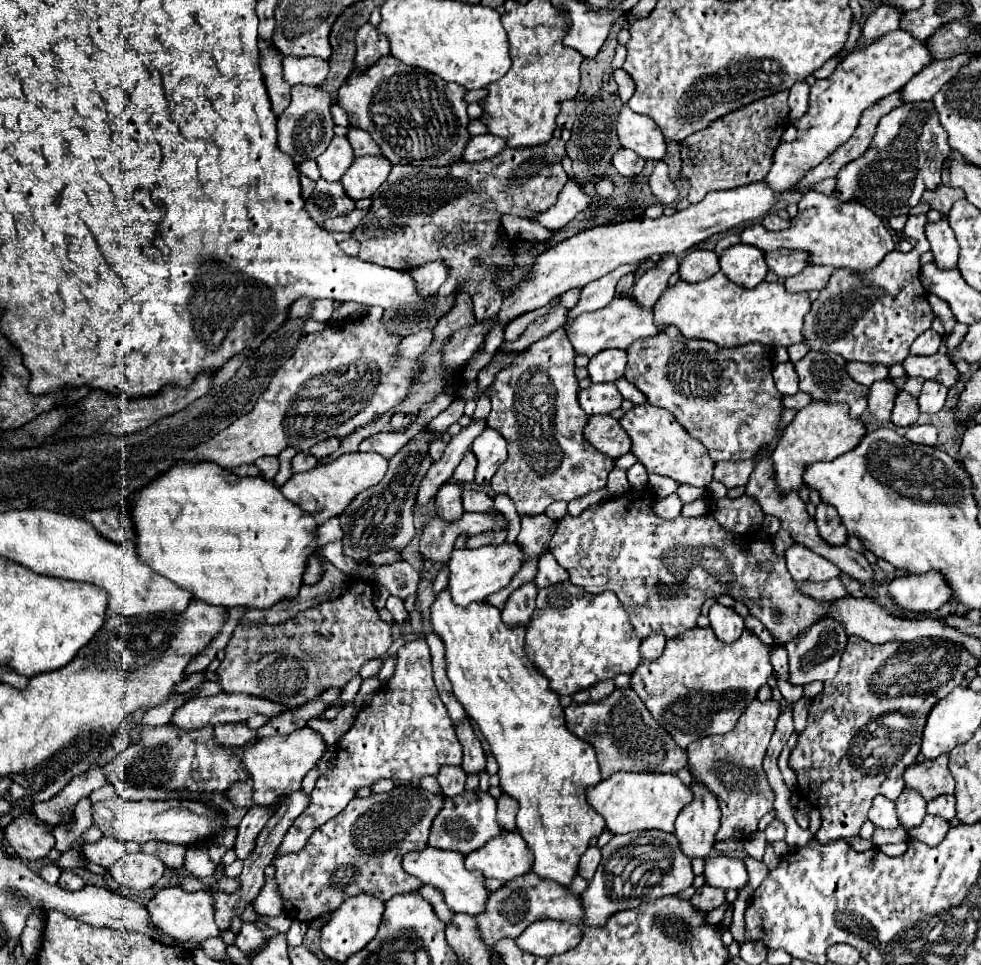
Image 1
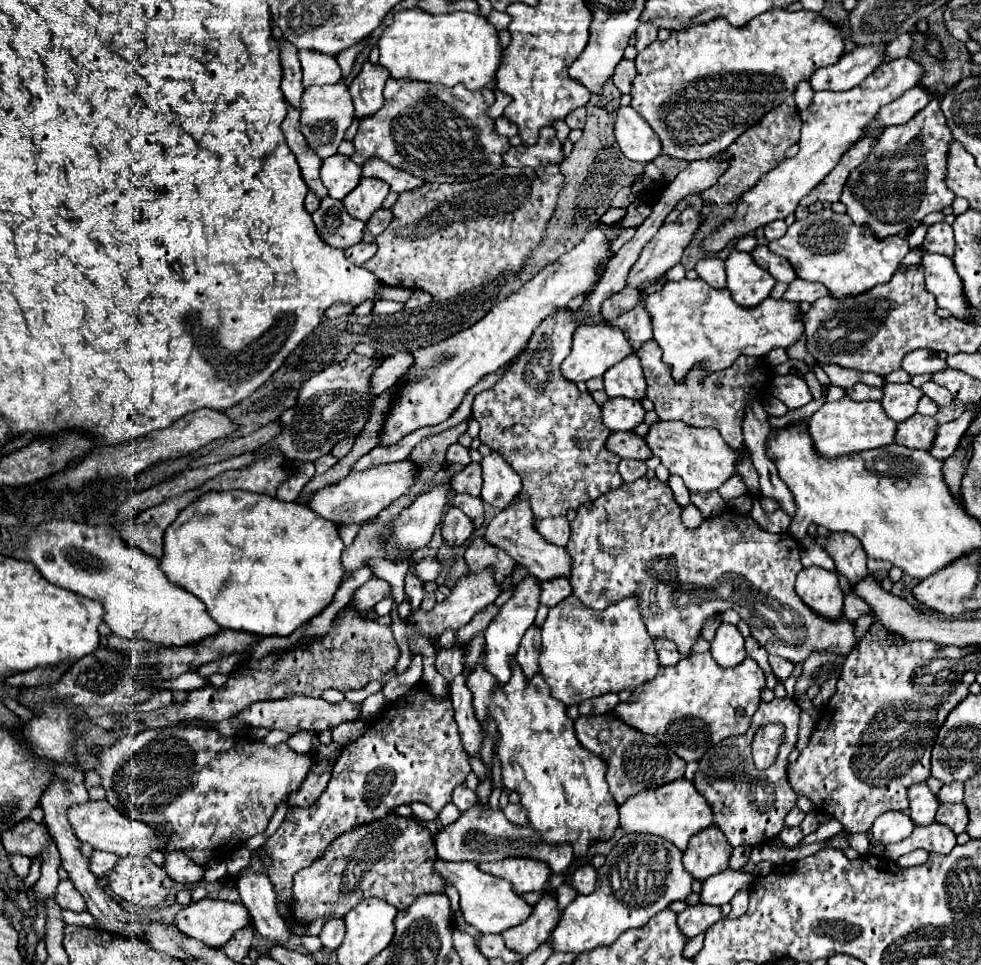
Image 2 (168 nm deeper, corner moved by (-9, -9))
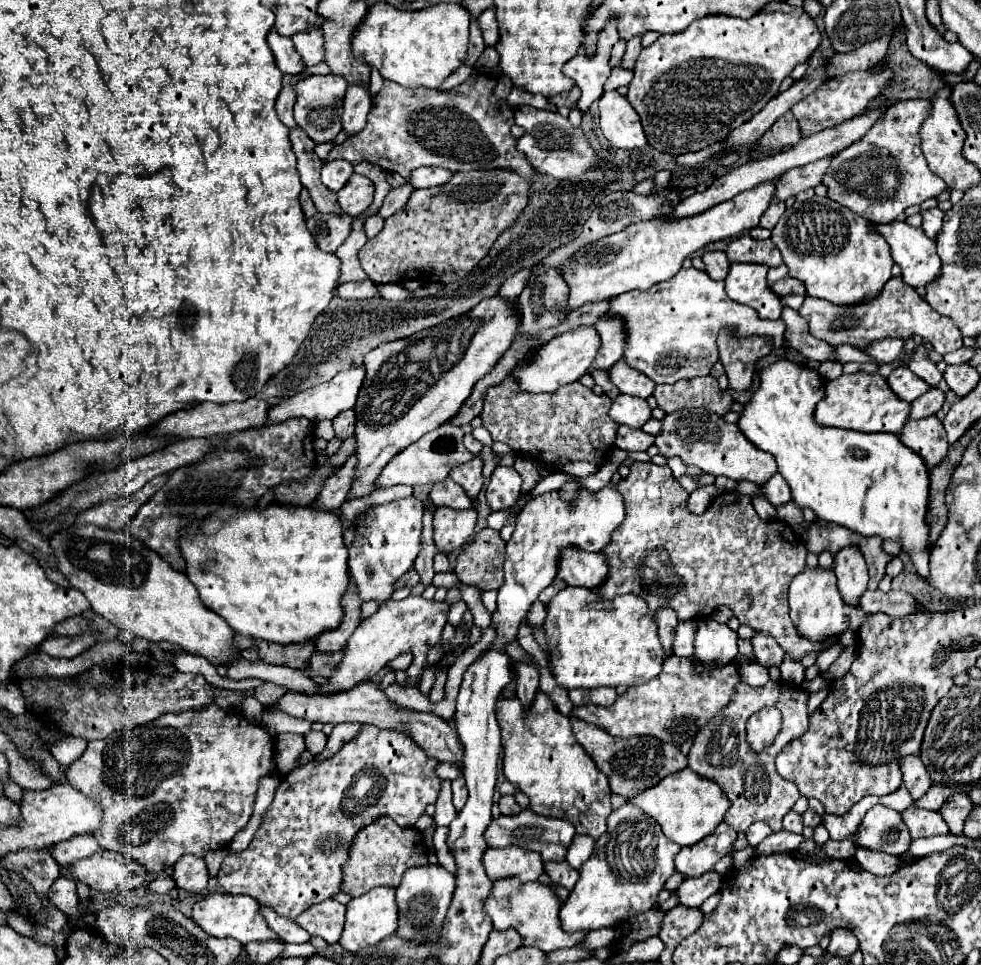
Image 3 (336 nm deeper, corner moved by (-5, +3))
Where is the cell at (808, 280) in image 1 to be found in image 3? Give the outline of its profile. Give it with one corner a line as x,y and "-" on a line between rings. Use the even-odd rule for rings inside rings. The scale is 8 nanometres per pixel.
789,276
777,280
771,290
777,294
777,296
787,296
787,294
805,294
805,286
799,282
799,280
793,280

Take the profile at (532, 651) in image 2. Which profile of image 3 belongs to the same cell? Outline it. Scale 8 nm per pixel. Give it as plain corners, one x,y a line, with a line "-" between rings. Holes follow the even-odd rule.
517,662
515,670
517,670
517,680
515,680
515,684
517,684
517,698
527,708
533,702
533,696
537,696
539,670
533,664
525,664
525,662

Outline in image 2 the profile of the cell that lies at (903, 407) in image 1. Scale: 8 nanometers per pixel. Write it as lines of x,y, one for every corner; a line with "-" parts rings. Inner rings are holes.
913,414
911,418
897,424
895,442
909,446
909,448
929,450
929,446
933,444
933,438
935,438
935,430
937,430
935,418

